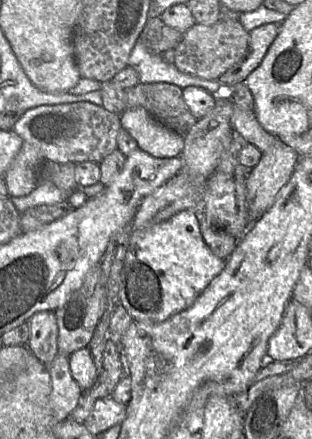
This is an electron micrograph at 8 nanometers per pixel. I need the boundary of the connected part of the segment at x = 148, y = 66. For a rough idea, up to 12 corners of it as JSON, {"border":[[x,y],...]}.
{"border":[[137,40],[128,66],[140,83],[200,87],[211,94],[221,83],[180,72]]}

